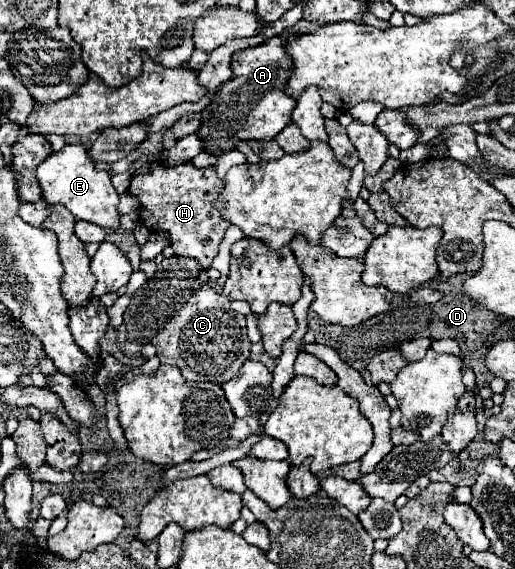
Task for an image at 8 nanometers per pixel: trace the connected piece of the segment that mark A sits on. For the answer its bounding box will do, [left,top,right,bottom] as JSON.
[198,33,296,157]

